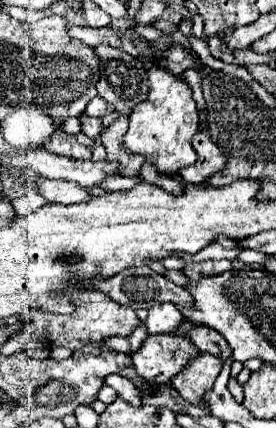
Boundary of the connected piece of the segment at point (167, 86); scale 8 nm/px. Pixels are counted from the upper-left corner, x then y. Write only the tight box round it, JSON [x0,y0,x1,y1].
[123,65,199,177]

